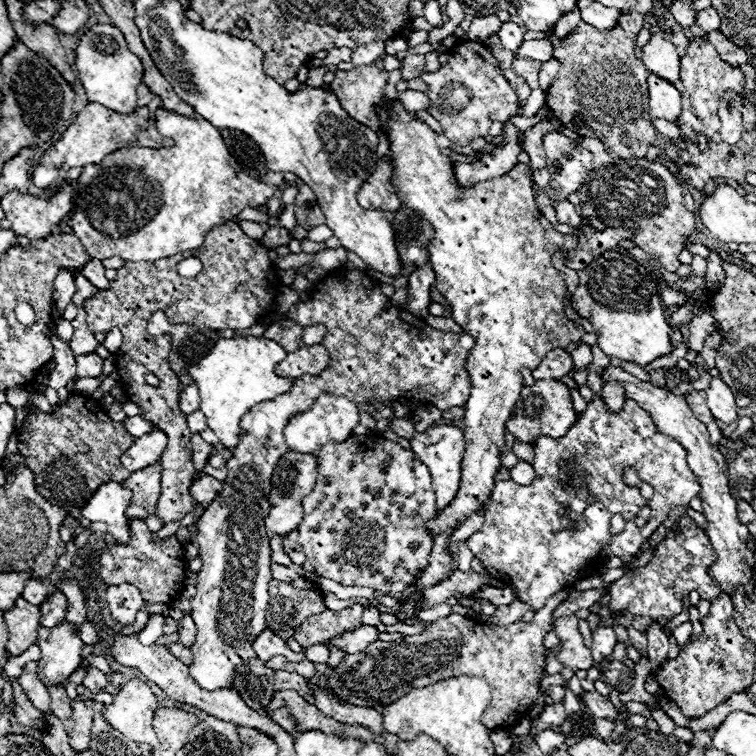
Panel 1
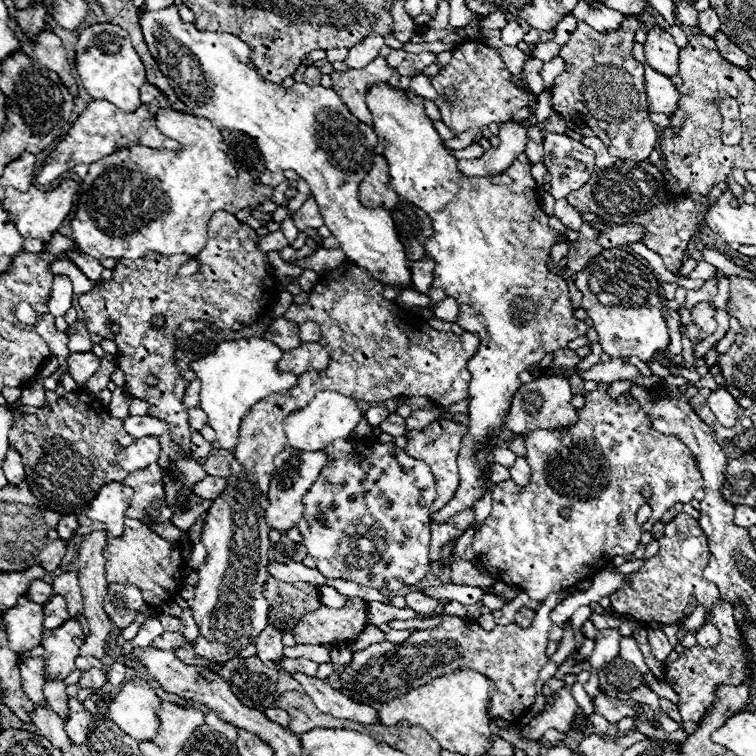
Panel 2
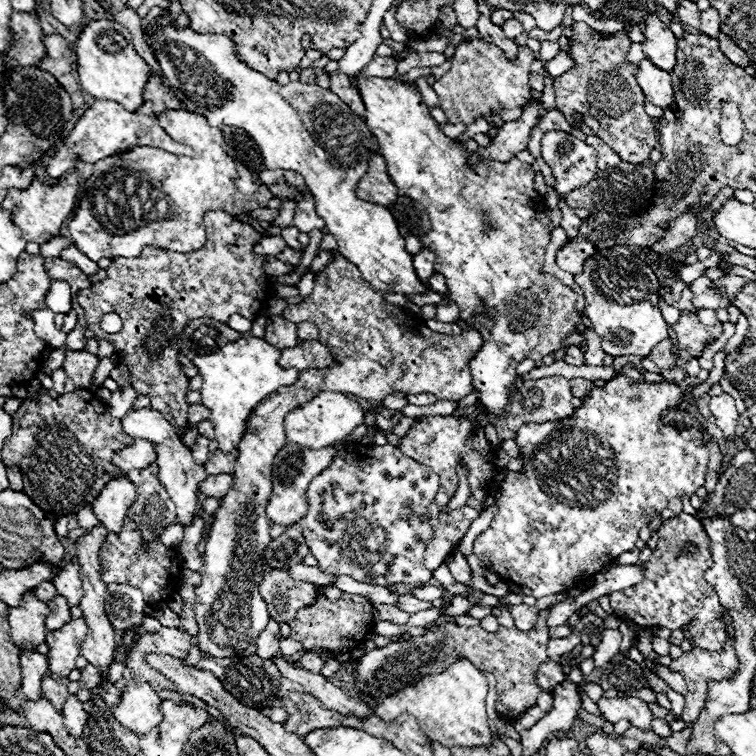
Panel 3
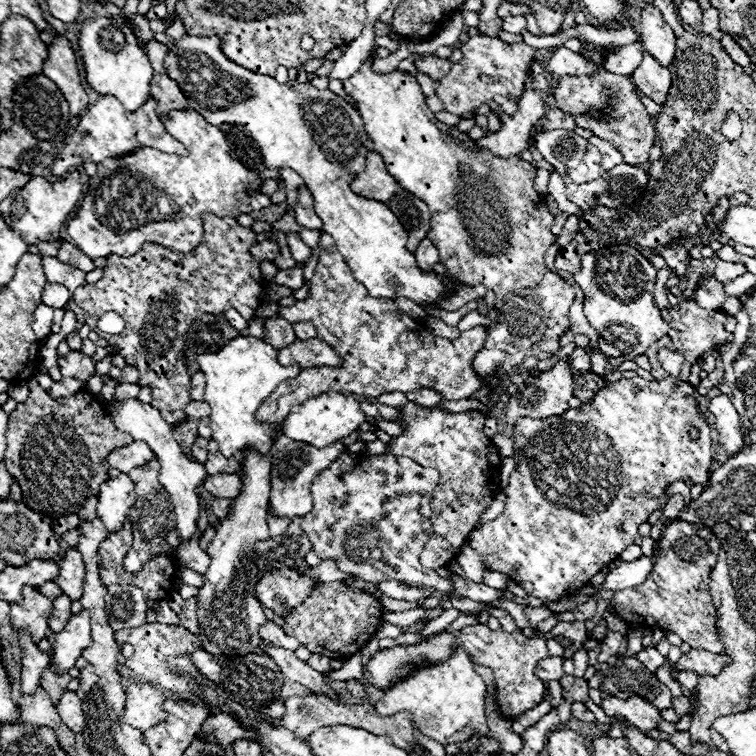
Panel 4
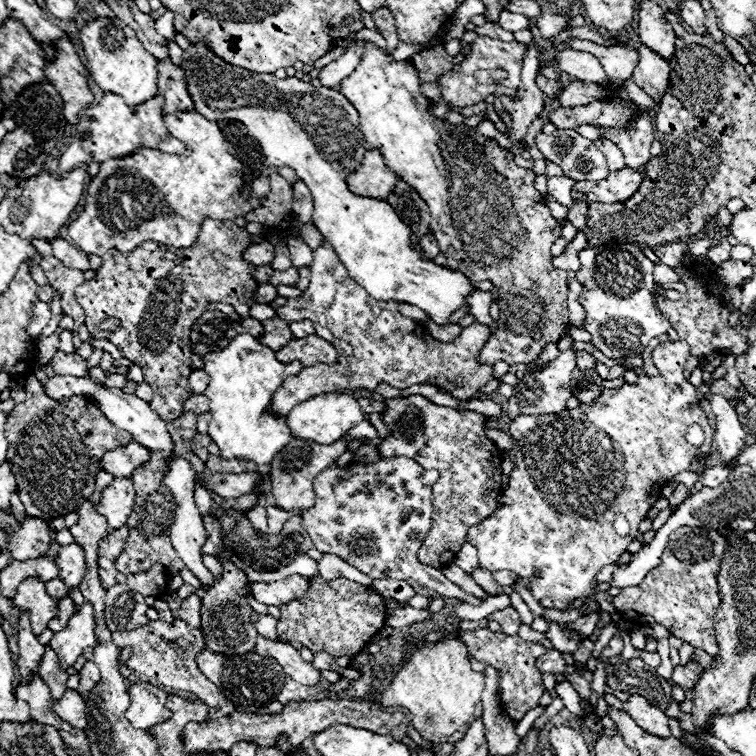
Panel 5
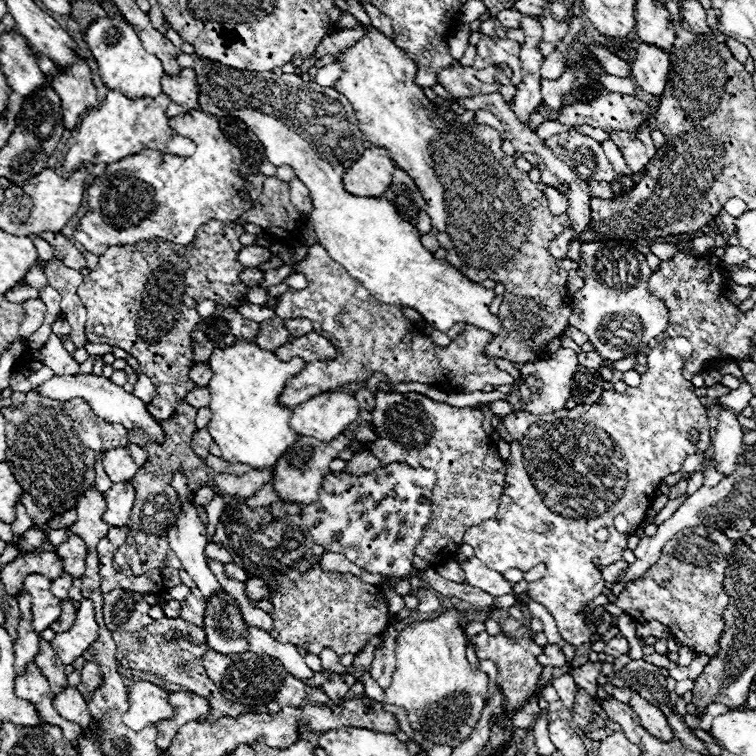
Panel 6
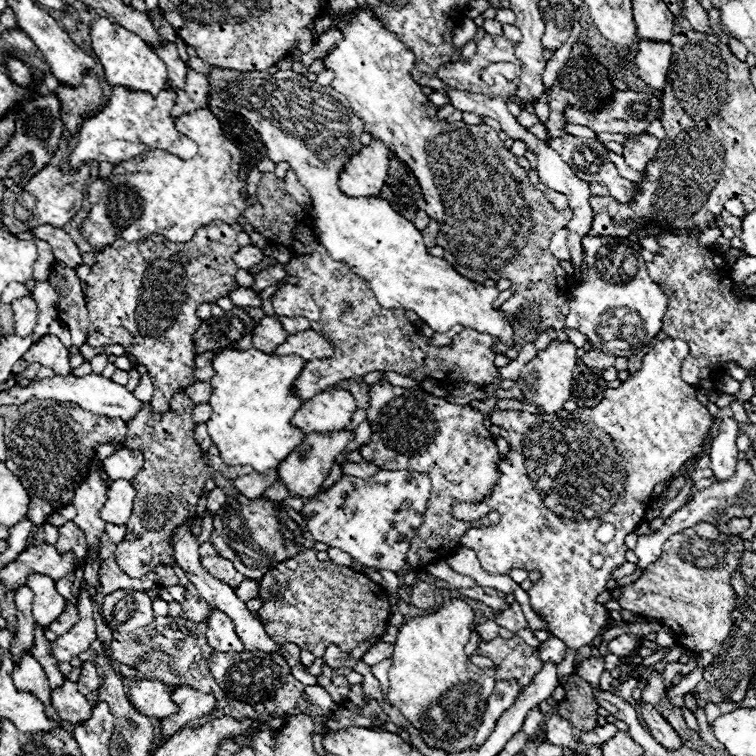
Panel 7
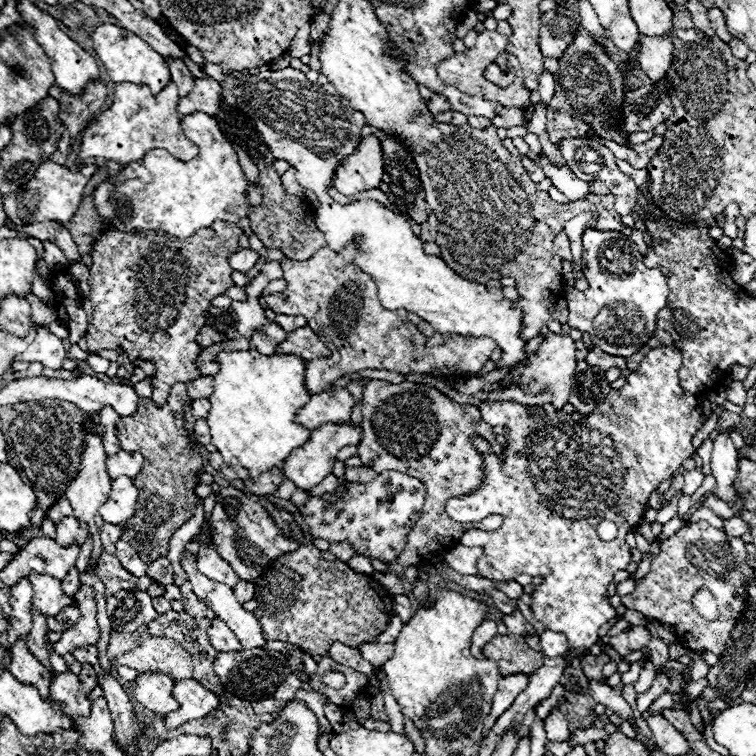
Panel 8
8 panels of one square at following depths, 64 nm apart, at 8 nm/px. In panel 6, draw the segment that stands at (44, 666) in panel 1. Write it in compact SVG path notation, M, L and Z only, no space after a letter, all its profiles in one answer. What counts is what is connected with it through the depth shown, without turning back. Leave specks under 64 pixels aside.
M82 598L78 604L78 616L72 630L68 630L68 634L56 634L56 638L50 644L66 666L72 664L74 658L82 656L96 642L96 638L98 624L94 620L94 606L88 598Z

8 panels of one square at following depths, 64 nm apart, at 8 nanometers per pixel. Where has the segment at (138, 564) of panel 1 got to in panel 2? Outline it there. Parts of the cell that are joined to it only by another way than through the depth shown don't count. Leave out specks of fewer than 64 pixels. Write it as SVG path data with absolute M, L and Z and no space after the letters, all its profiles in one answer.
M126 518L126 530L118 536L108 536L108 542L102 550L104 568L106 568L106 582L108 584L134 584L144 594L146 604L162 604L174 598L180 588L184 586L184 560L180 554L178 544L162 540L158 534L150 532L142 522Z

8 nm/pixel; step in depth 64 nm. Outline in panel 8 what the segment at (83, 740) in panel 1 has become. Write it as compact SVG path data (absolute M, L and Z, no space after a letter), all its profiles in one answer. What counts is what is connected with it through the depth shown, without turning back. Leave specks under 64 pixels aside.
M56 672L54 682L50 684L50 696L58 702L64 702L64 712L68 716L84 716L90 714L90 700L80 690L80 680L76 674L68 672Z

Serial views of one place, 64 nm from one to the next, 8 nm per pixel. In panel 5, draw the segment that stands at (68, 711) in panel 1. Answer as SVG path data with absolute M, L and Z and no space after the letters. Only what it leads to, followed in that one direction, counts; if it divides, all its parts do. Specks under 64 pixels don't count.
M44 646L44 656L40 660L40 668L38 668L40 678L44 678L44 682L48 682L50 688L58 688L58 690L50 690L52 698L60 698L60 694L64 694L66 690L66 680L68 674L66 670L60 666L56 652L50 646Z

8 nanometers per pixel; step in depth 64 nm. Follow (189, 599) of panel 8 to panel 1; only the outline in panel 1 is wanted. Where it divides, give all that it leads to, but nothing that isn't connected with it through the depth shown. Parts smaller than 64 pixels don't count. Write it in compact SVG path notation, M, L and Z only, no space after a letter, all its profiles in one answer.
M186 612L184 618L180 620L180 624L178 624L178 634L180 634L180 642L182 642L182 644L186 644L186 646L192 646L192 644L194 644L196 624L194 624L190 612Z

